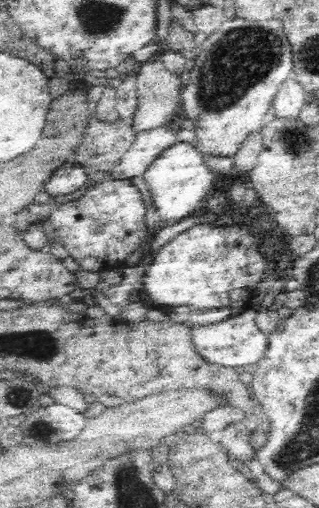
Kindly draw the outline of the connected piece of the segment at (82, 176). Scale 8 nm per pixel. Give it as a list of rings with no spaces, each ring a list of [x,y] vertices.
[[[72,160],[57,167],[44,185],[51,196],[68,195],[79,190],[87,179],[88,170]]]

